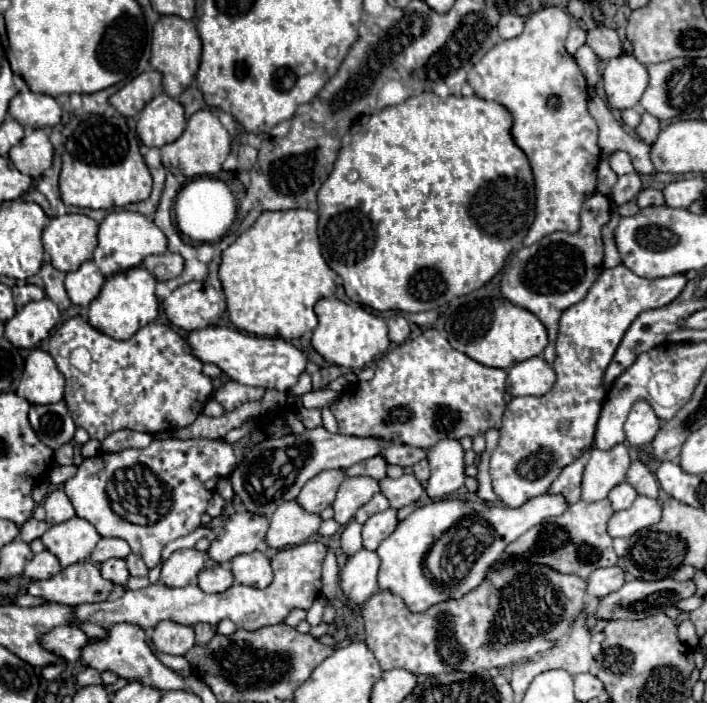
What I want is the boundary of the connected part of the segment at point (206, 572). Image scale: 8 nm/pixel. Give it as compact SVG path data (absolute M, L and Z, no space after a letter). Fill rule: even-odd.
M216 564L216 566L204 568L198 574L198 586L204 592L210 592L210 594L224 592L232 584L234 584L234 576L232 576L232 570L226 564Z

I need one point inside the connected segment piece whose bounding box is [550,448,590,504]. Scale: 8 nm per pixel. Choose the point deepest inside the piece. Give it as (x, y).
(568, 483)

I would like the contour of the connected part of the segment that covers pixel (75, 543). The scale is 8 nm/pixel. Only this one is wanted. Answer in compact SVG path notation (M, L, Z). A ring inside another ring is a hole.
M78 516L50 526L42 536L46 550L50 550L60 560L62 568L84 562L92 554L98 540L100 534L96 532L96 528L88 520Z

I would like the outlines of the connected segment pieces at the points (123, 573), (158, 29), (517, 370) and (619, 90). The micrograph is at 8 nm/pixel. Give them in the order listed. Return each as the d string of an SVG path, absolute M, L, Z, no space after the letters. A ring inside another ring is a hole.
M112 558L112 560L106 560L102 566L100 566L100 572L106 580L114 582L114 584L126 584L128 580L128 570L126 570L126 560L120 560L120 558Z
M160 16L160 20L154 24L150 64L154 70L162 72L162 76L164 76L162 86L168 96L178 98L190 86L194 74L198 72L200 56L202 56L202 42L200 42L194 22L184 20L180 16Z
M534 356L508 370L506 390L510 396L542 396L554 386L554 382L554 368L542 356Z
M632 54L608 60L602 78L608 102L618 110L636 106L648 86L648 70Z

